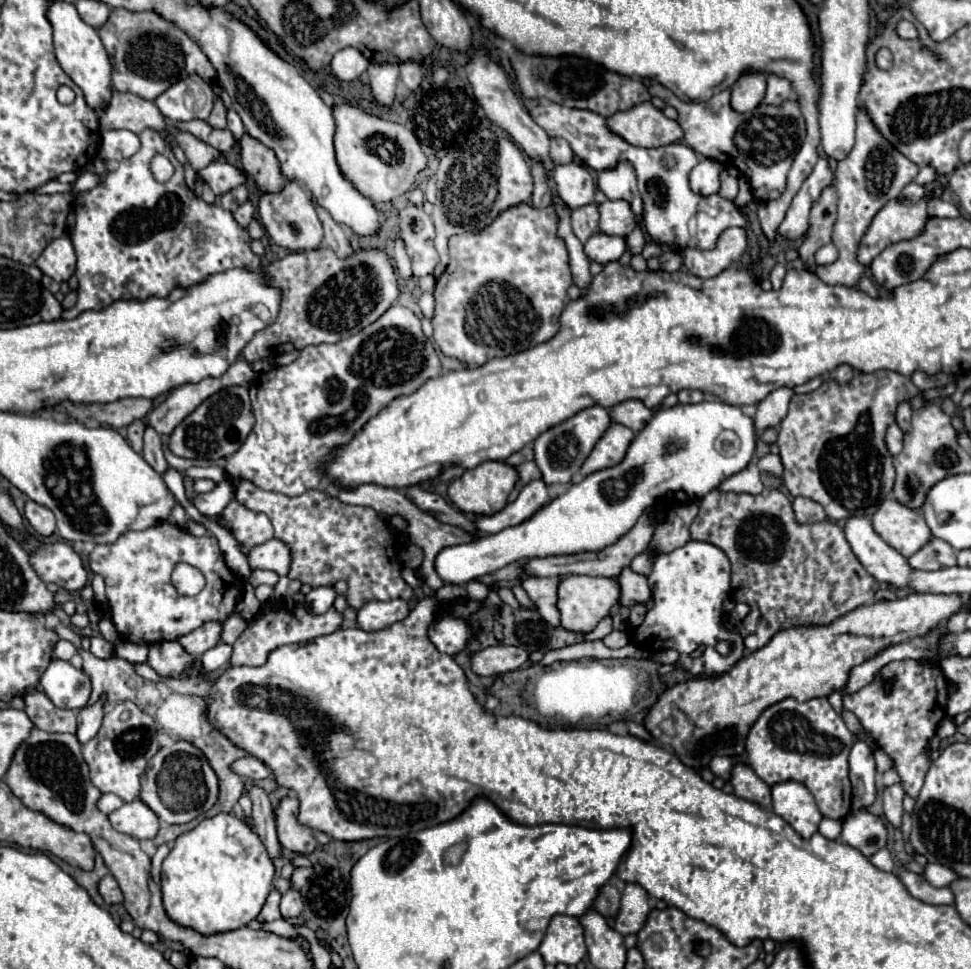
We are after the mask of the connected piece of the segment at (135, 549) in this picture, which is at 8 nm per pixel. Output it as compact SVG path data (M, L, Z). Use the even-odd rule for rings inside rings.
M162 521L150 529L144 531L128 531L122 533L114 543L106 545L96 545L92 553L88 555L88 569L92 573L98 573L104 577L106 583L106 597L108 597L108 611L110 619L116 627L116 631L122 635L124 641L132 643L156 643L156 641L174 641L180 635L186 635L198 627L202 627L208 621L222 623L230 615L234 615L236 603L244 591L244 583L228 569L224 553L218 547L216 537L194 537L186 529ZM178 563L188 563L196 569L202 571L206 577L206 587L194 595L194 597L184 597L176 591L172 585L172 571Z

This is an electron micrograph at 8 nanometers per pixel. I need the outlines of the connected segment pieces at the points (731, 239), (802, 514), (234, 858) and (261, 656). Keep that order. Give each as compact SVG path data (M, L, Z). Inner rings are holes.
M726 229L712 251L698 251L698 249L684 249L682 259L684 267L702 279L710 279L726 271L734 265L736 259L742 257L746 251L746 231L744 229Z
M796 497L794 499L794 511L796 511L796 517L800 523L812 523L812 521L824 521L826 519L824 509L808 497Z
M220 813L212 819L204 819L196 829L180 835L170 855L164 859L162 863L164 911L174 923L190 927L206 937L222 931L234 931L246 927L250 921L258 917L272 889L272 879L274 879L274 865L264 845L260 843L258 835L240 819Z
M300 605L292 607L292 609L264 609L264 613L250 619L250 623L242 631L242 635L232 645L234 651L232 651L228 667L242 667L242 665L260 667L260 665L264 665L268 661L268 655L274 649L278 649L280 645L306 643L310 639L316 639L316 637L330 635L330 633L338 631L340 625L342 625L342 613L338 613L334 607L330 607L322 615L314 615L306 607L300 607Z

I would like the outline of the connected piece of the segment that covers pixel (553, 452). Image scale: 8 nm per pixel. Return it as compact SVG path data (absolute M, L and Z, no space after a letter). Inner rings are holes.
M588 407L582 409L580 413L576 413L574 417L566 419L564 423L548 429L546 433L542 433L536 441L534 441L534 453L536 453L536 463L542 469L542 479L548 485L554 483L568 483L570 477L582 467L584 459L590 455L592 447L596 445L596 441L604 435L604 431L610 425L610 417L608 417L608 409L604 407Z

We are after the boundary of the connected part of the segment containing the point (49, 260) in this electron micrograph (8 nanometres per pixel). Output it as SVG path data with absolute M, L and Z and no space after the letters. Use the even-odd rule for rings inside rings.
M70 237L54 239L38 257L36 265L42 269L44 275L50 275L54 281L62 283L68 281L76 271L76 255Z

